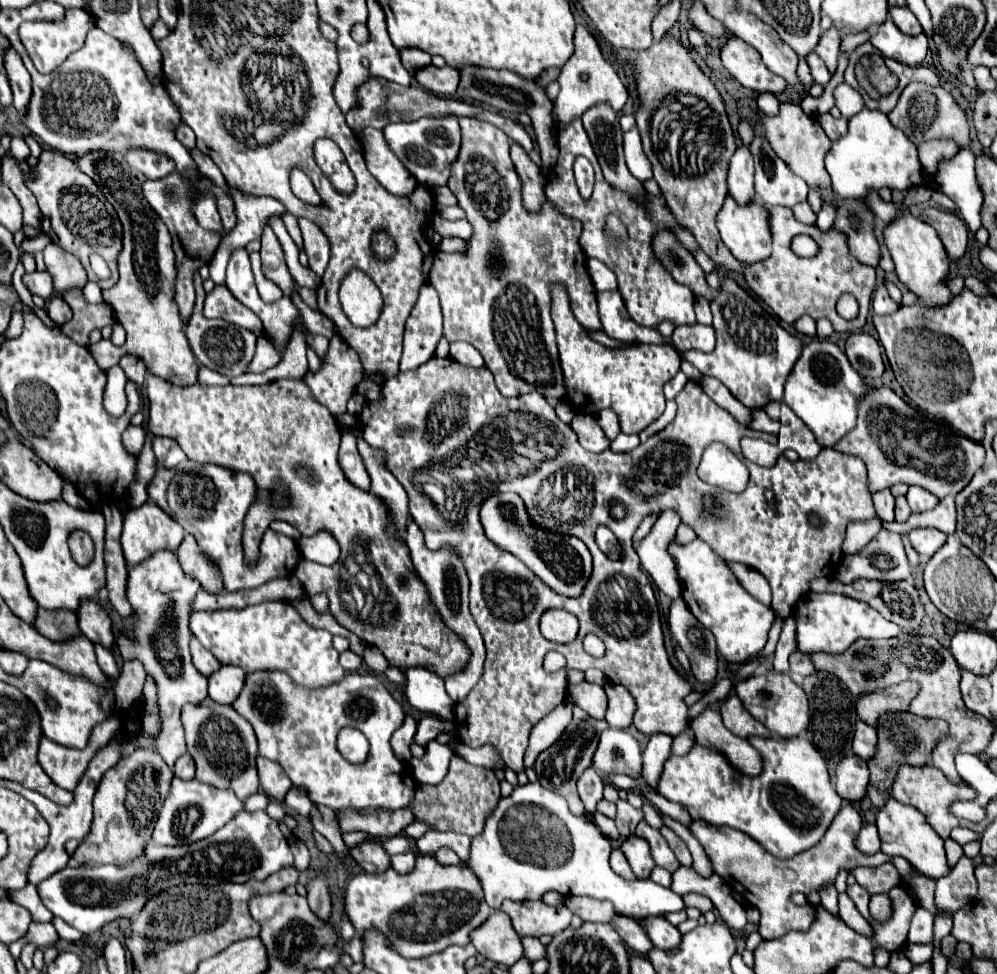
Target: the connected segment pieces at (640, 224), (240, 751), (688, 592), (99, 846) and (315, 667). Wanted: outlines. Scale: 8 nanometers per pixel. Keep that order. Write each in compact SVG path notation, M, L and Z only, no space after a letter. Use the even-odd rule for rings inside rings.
M574 120L566 130L558 132L558 144L560 144L560 160L550 174L550 182L546 186L546 196L566 216L578 218L582 222L580 246L582 246L584 254L590 258L598 258L616 274L624 306L626 306L628 314L632 316L632 320L636 324L648 326L648 328L656 328L664 320L670 320L676 328L684 326L684 324L696 324L696 316L694 316L696 296L694 296L694 292L688 290L688 286L678 284L670 276L670 272L660 264L660 260L654 256L654 250L652 250L652 238L660 230L672 230L683 246L690 250L690 254L694 254L700 248L696 238L690 231L678 224L674 214L670 212L670 208L664 204L661 197L650 195L646 200L636 200L636 198L630 198L628 194L624 194L622 190L612 188L604 180L598 160L596 160L596 154L590 146L590 140L586 138L586 132L584 132L580 120ZM568 144L572 144L572 150L566 150ZM576 156L586 156L592 162L594 172L596 172L594 194L588 200L584 200L578 194L578 186L574 180L572 160ZM608 214L616 214L622 220L622 224L626 226L626 232L628 232L626 240L612 240L606 236L604 228L606 228Z
M210 698L200 704L188 704L182 710L182 724L186 730L188 752L196 762L196 778L200 782L218 788L230 788L240 800L246 800L250 794L258 792L260 784L256 774L256 734L232 706L216 704Z
M672 538L668 542L668 554L676 564L684 602L688 604L696 620L716 636L722 658L732 664L742 664L748 660L746 656L758 656L766 646L770 626L776 618L770 606L764 606L756 598L752 598L740 586L740 582L728 568L728 562L722 560L714 550L710 550L704 540L696 538L694 542L682 546L676 542L676 538Z
M136 748L130 756L122 758L112 770L108 770L94 794L94 820L88 838L78 844L74 860L84 866L114 864L126 866L132 858L138 858L148 844L160 806L170 790L172 770L150 748Z
M284 600L262 602L240 610L192 612L190 632L218 658L218 662L236 664L246 672L282 670L292 676L296 684L310 688L330 686L344 676L338 652L332 646L332 634L306 624L296 608Z

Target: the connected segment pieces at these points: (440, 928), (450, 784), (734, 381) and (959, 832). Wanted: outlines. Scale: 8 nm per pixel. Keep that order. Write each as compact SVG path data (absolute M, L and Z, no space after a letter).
M418 854L416 868L410 874L402 876L396 870L386 870L382 874L354 876L346 890L346 914L350 916L350 922L354 924L360 936L364 934L364 930L376 928L392 940L392 946L402 956L422 958L422 956L436 954L438 950L444 950L446 946L452 946L452 944L458 944L458 946L470 944L470 932L476 930L482 922L486 922L488 916L494 912L482 900L482 890L474 886L480 886L480 882L464 862L458 866L442 866L436 862L434 856Z
M454 756L446 778L438 786L418 786L410 806L416 814L416 820L428 822L434 830L454 830L474 838L484 830L484 818L492 814L492 806L496 806L498 800L500 782L496 780L494 772Z
M730 278L722 280L722 288L718 290L718 294L716 294L716 298L710 306L712 306L712 314L714 314L714 324L712 326L716 330L716 348L714 348L714 352L704 354L704 352L697 350L689 350L682 354L682 358L686 362L690 362L694 368L698 368L702 372L702 376L718 378L730 390L730 394L748 408L762 408L770 400L782 400L784 382L786 382L792 366L796 364L796 360L800 356L802 342L796 336L788 334L784 328L780 328L778 320L774 316L770 316L768 312L764 312L760 302L756 298L752 298L748 292L744 292Z
M955 828L950 834L950 838L958 842L961 846L970 842L972 839L980 840L981 836L968 828Z

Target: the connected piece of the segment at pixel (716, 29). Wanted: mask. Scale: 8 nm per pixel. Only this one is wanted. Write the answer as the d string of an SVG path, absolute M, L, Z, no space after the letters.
M694 2L694 4L692 4L692 8L690 8L690 20L694 22L694 26L696 26L698 30L702 30L704 34L710 34L710 36L714 36L714 38L720 38L720 36L726 34L726 28L724 28L718 20L714 20L714 18L704 10L704 6L702 6L700 2Z

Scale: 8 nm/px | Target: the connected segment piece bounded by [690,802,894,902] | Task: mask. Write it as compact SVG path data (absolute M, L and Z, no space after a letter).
M844 802L840 812L836 814L834 822L830 824L830 830L826 836L812 846L810 850L804 850L796 854L790 860L780 860L772 854L768 854L764 848L760 848L752 838L748 838L740 830L732 828L716 828L708 822L692 822L690 832L698 838L702 844L706 856L712 862L712 868L716 874L720 874L732 890L736 890L744 900L752 902L752 898L776 898L776 894L784 894L784 898L790 898L794 892L804 892L810 894L818 890L820 886L834 882L840 870L852 870L856 866L870 866L868 859L874 859L874 867L886 862L892 862L894 858L878 852L874 856L864 856L856 852L856 834L862 826L862 816L858 810L850 804Z

